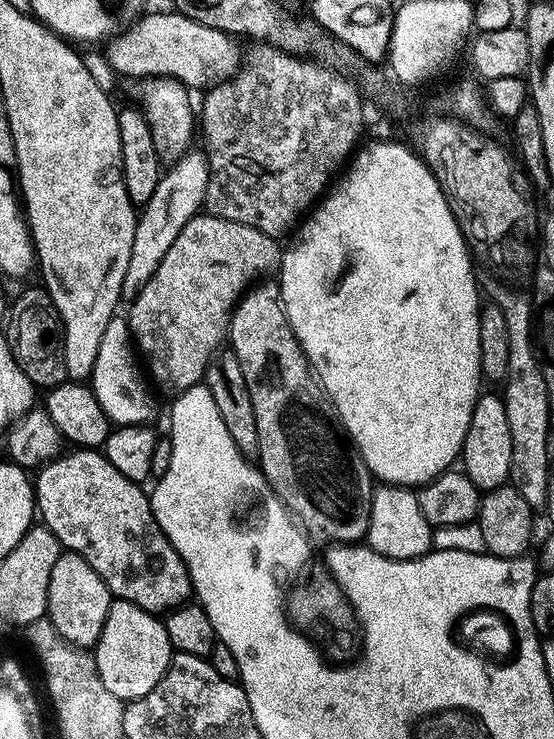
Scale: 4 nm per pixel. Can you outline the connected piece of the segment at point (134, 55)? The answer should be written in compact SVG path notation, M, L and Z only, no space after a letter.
M152 12L126 28L107 41L108 64L124 76L171 76L189 90L204 90L221 80L229 80L242 67L242 52L240 56L236 45L239 43L233 37L191 20L181 12Z

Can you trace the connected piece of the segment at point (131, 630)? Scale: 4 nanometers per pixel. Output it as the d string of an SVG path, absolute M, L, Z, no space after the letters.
M113 599L100 641L94 645L94 655L106 690L127 702L150 694L158 686L172 663L174 649L163 619L130 602Z

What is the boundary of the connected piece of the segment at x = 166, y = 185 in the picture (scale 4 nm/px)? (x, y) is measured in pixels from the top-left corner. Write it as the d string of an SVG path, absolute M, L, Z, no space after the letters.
M189 150L161 175L158 187L155 188L150 202L142 206L136 218L134 246L130 246L130 266L126 266L126 278L122 282L122 297L131 302L154 278L158 262L166 258L166 250L174 246L174 238L182 234L182 226L190 222L204 208L206 186L208 185L208 157L203 151Z

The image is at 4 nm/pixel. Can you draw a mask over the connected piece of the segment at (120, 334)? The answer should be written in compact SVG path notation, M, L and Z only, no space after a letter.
M123 315L112 316L110 323L106 325L106 331L102 333L102 343L98 346L98 359L94 361L90 387L113 425L148 424L151 421L153 389L138 363L132 329Z

